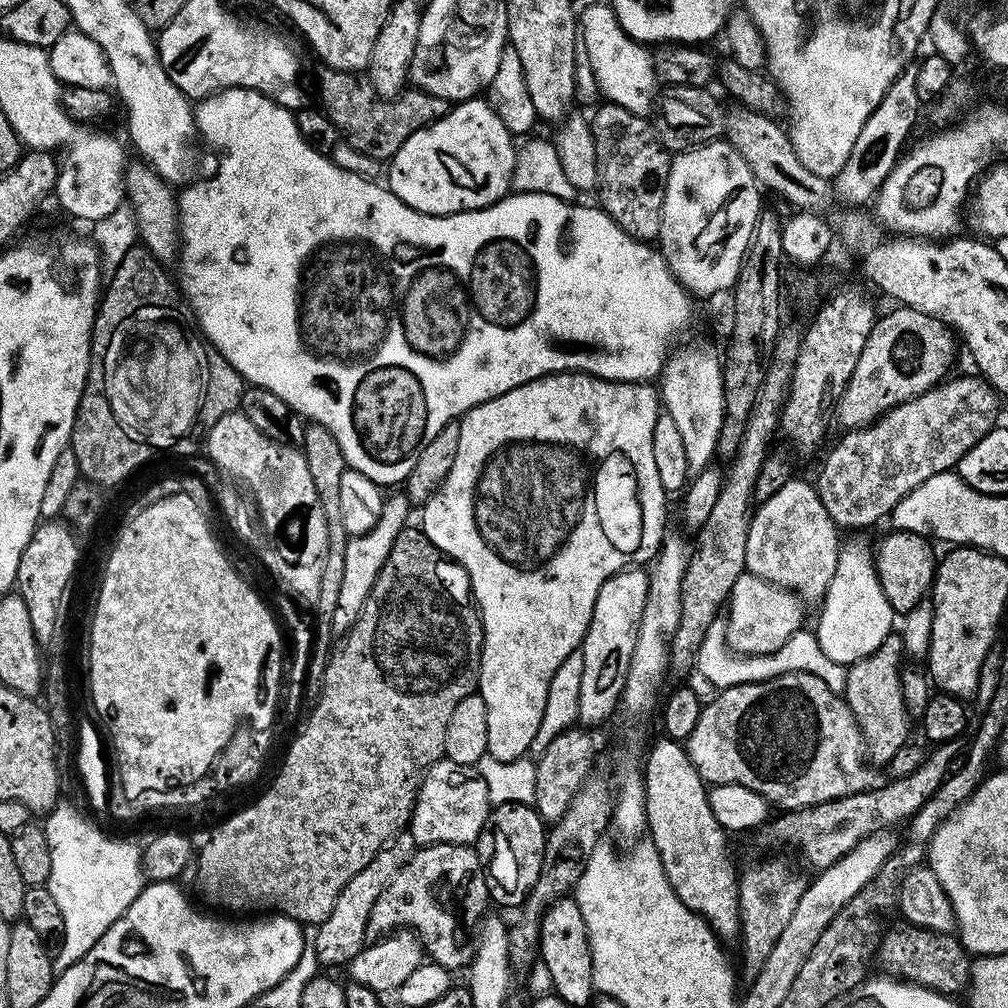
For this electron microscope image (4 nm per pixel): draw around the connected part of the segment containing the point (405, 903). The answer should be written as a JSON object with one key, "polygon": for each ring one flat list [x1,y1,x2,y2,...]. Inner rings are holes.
{"polygon":[[430,844,413,852,399,874,388,883,388,888,382,890,378,902,374,902,374,910,370,910,368,936,380,938,407,926,435,963,449,970,463,969,470,960,469,953,464,953,464,939,468,936,464,924,475,929,485,911,484,904,488,903,488,882,475,847]]}

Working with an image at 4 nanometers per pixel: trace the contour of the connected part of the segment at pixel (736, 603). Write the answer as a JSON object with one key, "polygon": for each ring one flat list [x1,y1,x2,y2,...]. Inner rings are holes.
{"polygon":[[747,570,740,575,738,582,734,582,734,590,728,595,726,603,726,616,728,612,728,625,724,628,724,636,728,639,728,648,733,653,742,655,764,655,778,650,780,646,796,631,802,628,805,605,799,596,790,589,780,588,778,585,764,581]]}

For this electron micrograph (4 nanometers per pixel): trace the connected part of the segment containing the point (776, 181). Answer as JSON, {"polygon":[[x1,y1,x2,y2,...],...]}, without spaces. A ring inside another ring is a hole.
{"polygon":[[736,106,732,112,729,111,726,116,726,140,732,145,734,150,738,150,738,154,750,166,750,170,754,174,756,183,761,189,777,192,784,200,789,200,793,204,793,209,803,210,805,212,815,212,817,214,827,213,827,208,832,204,832,192,834,196,834,188,830,185,829,177,814,174,814,170,806,170,806,166,802,166,802,162,798,158,798,154,792,145,792,137,789,129,780,125,779,119,763,116,750,108]]}

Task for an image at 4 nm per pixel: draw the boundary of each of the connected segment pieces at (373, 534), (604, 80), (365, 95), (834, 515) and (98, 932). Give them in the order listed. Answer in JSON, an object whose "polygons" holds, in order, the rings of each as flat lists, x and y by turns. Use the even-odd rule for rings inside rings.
{"polygons":[[[389,495,382,506,382,514,378,514,378,522,366,534,353,536,346,546,346,558,343,559,342,584,338,589,338,600,334,605,332,630,333,633,343,634,349,632,358,618,362,614,362,606,366,606,366,598,370,590,374,590,374,582,390,554,390,546,394,546,394,538,409,523,408,508,410,501,407,495]],[[606,2,581,7,578,14,578,32,580,44,588,54,588,62,592,66,601,97,611,104,630,110,631,113,643,117,649,115,658,94,656,68,653,66,653,55,649,49,626,34,616,11]],[[324,68,320,76,320,100,322,110,334,122,341,137,356,152,369,156,372,160,391,161,395,152,419,128,438,122,450,110,449,101,434,94,426,94,419,88,409,87,401,96,393,100,382,98,378,90,368,80,367,75,355,72,335,72]],[[972,376,945,379,918,398,902,402,883,416,877,416,866,427,843,433,844,437,829,450,828,457,820,468,820,477,814,480,816,492,821,496,826,513,838,529,868,528,871,524,878,523,883,516,885,519,896,504,906,498,910,490,922,486,926,478,934,478,934,474,955,469,960,459,979,442,981,436,991,430,988,426,988,412,992,412,992,397,998,393,987,380]],[[57,803,47,813,45,820,48,821,43,821,42,824,46,842,50,842,50,878,46,886,58,901,64,923,64,938,52,956,52,970,56,974,74,966,74,962,81,960,92,949,94,942,98,942,98,938,102,938,102,934,110,930,112,923,122,918,124,911,131,906,134,898,138,898,146,883,139,843,131,844,128,840,115,840,114,837,107,836,102,829,95,828,74,805,64,803]]]}

